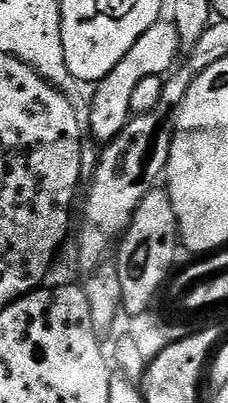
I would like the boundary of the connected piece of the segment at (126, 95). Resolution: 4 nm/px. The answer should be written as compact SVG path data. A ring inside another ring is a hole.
M171 21L155 23L150 25L150 29L146 29L146 33L142 33L142 37L138 37L138 41L134 41L130 53L126 53L126 57L122 57L122 61L118 61L118 65L114 65L114 69L110 69L107 77L101 83L95 84L93 91L96 92L91 92L88 104L90 125L87 130L93 135L91 138L97 144L107 145L114 137L118 137L118 133L122 133L122 129L132 115L130 93L134 93L138 81L142 81L142 77L151 75L167 76L177 66L181 51L176 26Z

